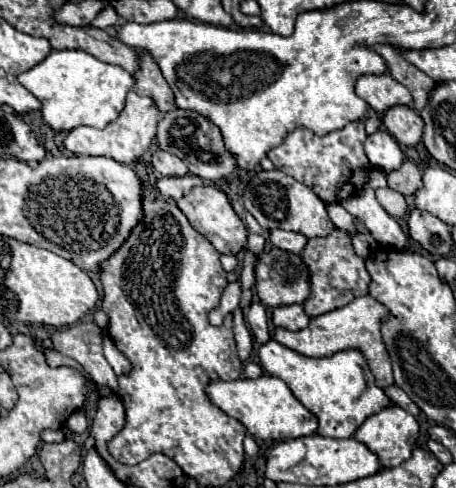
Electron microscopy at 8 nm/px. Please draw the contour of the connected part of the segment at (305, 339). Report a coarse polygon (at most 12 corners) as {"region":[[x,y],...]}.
{"region":[[370,295],[274,339],[306,357],[358,349],[380,389],[394,383],[382,347],[386,307]]}

